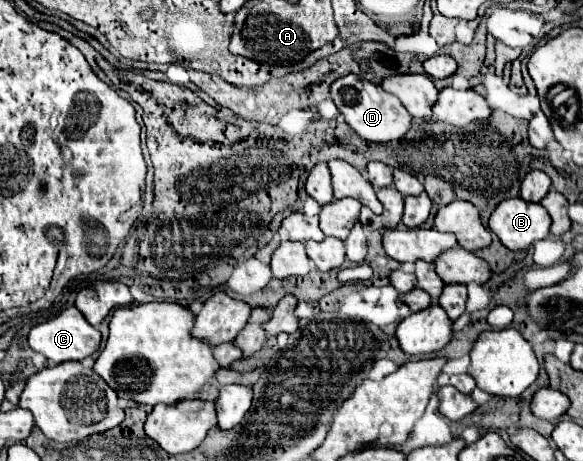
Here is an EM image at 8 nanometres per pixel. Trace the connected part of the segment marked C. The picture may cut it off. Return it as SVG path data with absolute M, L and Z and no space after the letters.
M71 306L67 310L63 310L59 316L31 328L29 332L29 346L43 354L47 360L51 360L53 364L61 364L61 362L69 362L69 360L83 360L87 356L93 356L99 350L101 344L101 332L95 326L89 326L89 322L85 322L85 318L81 316L81 312Z

